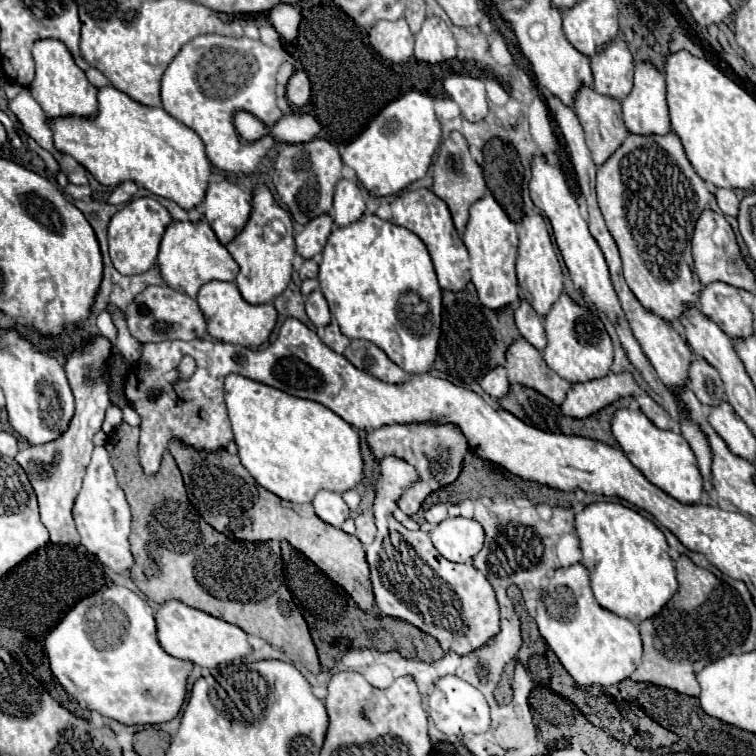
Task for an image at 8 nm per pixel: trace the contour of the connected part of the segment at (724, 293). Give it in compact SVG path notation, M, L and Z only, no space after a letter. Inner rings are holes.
M722 281L708 283L700 293L698 307L732 339L748 337L754 333L752 311L742 301L738 287Z

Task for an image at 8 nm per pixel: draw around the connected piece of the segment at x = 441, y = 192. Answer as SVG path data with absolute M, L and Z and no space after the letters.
M456 131L448 139L444 139L440 145L438 157L434 161L434 187L432 187L432 191L448 205L452 219L454 219L454 227L462 235L462 231L466 229L466 223L468 223L470 205L476 203L478 199L482 199L488 189L486 189L480 165L470 157L466 139Z

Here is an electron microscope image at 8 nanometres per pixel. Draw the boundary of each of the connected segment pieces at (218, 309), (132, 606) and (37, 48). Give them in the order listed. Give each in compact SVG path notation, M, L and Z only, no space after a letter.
M210 281L200 287L198 291L198 307L204 313L208 333L226 343L244 345L244 347L260 347L268 341L274 325L276 325L276 309L272 303L266 305L250 305L242 299L236 283L224 283L224 281Z
M116 585L82 599L72 611L68 611L66 617L48 633L44 649L54 679L72 699L122 725L158 725L172 721L184 705L186 681L194 667L190 661L176 659L160 647L154 609L134 591Z
M40 39L34 43L32 55L36 61L36 77L28 89L32 97L40 103L48 119L58 119L58 117L92 119L98 115L98 101L96 101L98 89L86 79L84 71L76 67L64 43L56 39Z

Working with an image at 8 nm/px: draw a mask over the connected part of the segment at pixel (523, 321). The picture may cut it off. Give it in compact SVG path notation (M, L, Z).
M522 299L522 305L516 309L516 325L520 335L534 345L538 351L546 347L546 333L544 333L544 323L536 315L536 311L528 305L526 299Z

